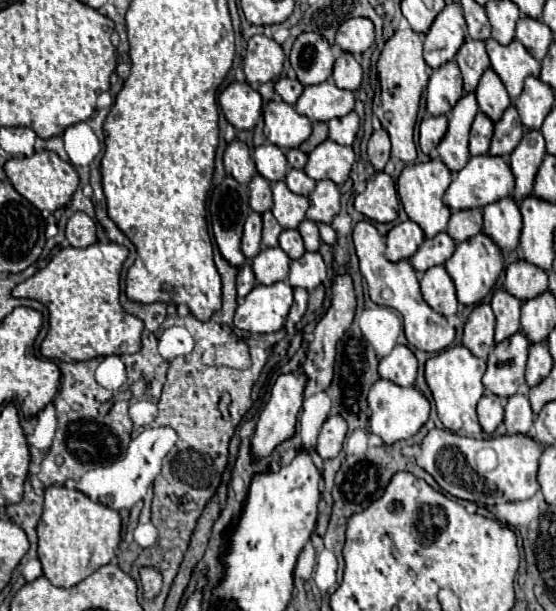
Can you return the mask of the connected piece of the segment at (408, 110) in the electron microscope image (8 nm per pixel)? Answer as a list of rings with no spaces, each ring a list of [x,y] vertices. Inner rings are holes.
[[[411,27],[407,29],[397,29],[385,43],[379,61],[377,61],[377,73],[379,73],[379,83],[381,91],[375,99],[373,111],[383,117],[381,125],[387,129],[391,137],[391,155],[401,159],[403,163],[413,163],[417,159],[417,147],[413,141],[413,129],[417,123],[417,111],[419,111],[419,101],[421,93],[427,85],[427,79],[431,75],[431,67],[423,59],[423,37],[421,33],[413,31]]]

